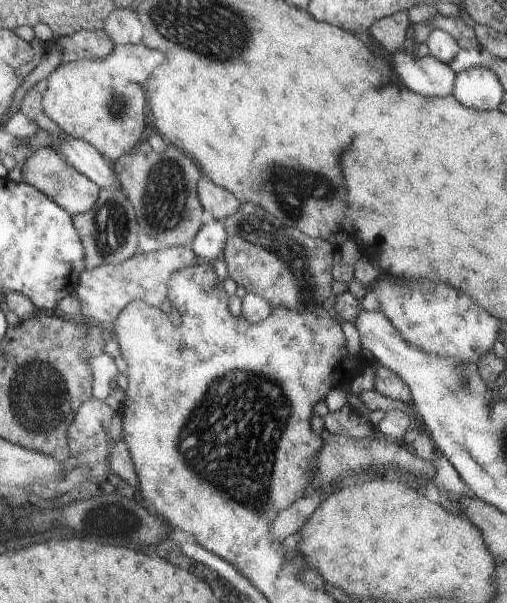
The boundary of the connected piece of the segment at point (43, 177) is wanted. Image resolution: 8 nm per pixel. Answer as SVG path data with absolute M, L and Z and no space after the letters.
M39 147L37 150L34 150L19 169L23 183L34 187L38 192L46 195L70 216L76 216L91 209L97 199L97 193L99 193L97 185L78 171L75 171L73 167L69 167L63 161L63 157L59 153L55 153L50 147Z

